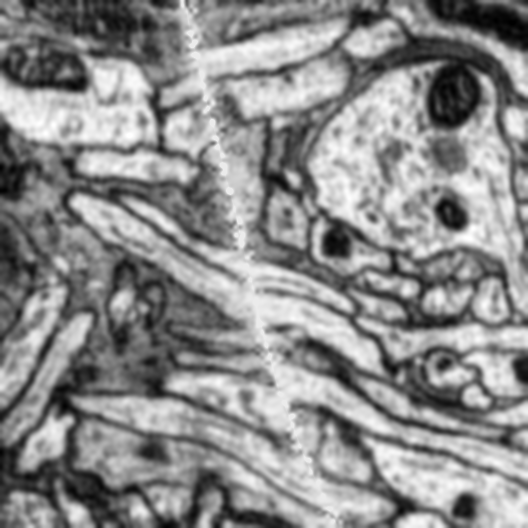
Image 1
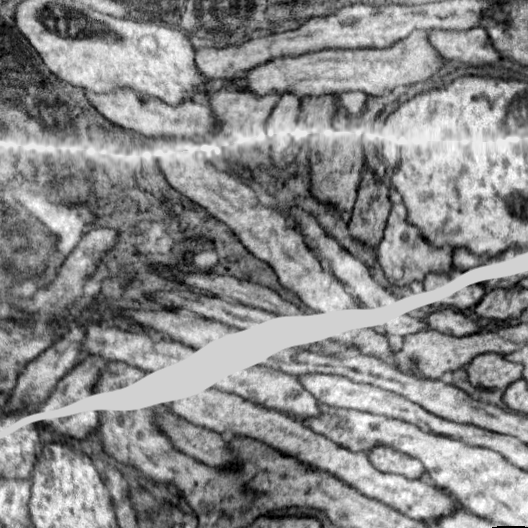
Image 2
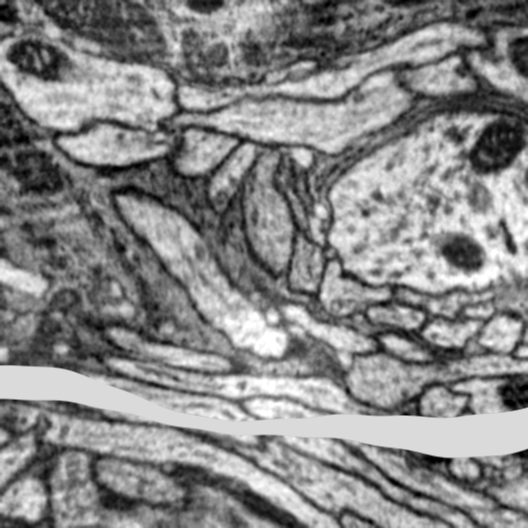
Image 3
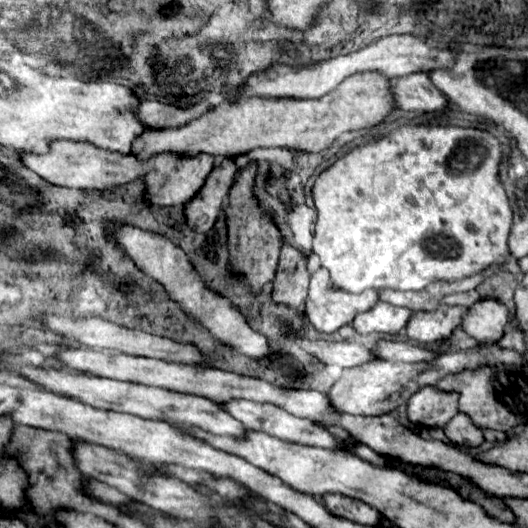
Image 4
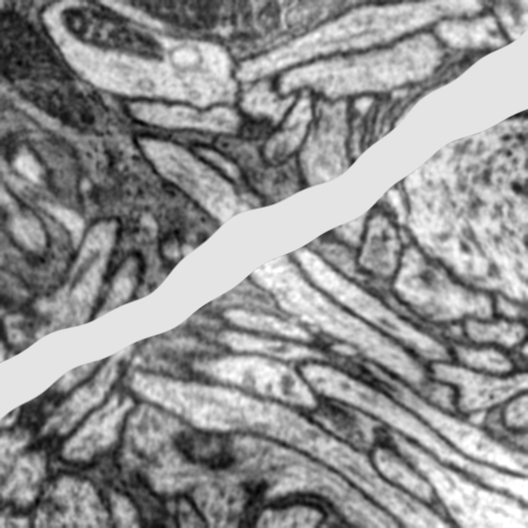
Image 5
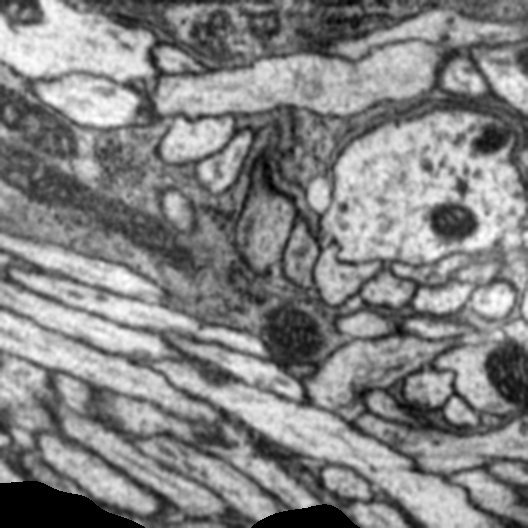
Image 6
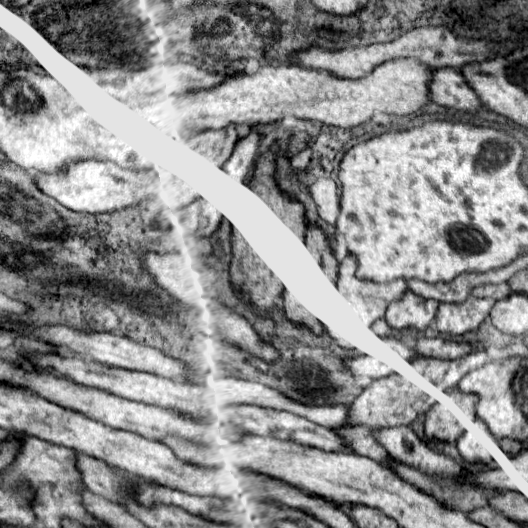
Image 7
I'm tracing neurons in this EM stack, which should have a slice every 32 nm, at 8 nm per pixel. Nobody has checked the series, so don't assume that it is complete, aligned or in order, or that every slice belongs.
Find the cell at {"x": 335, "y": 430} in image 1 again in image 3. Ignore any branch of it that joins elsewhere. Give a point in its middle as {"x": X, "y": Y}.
{"x": 355, "y": 526}

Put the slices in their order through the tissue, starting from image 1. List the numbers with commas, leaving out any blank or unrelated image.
1, 5, 2, 3, 4, 7, 6

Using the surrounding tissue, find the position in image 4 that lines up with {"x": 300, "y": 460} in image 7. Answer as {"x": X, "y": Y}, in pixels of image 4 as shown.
{"x": 280, "y": 454}

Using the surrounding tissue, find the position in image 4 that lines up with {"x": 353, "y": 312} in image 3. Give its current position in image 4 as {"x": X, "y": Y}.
{"x": 342, "y": 323}

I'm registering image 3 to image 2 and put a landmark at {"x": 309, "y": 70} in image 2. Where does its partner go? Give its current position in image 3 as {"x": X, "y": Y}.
{"x": 265, "y": 119}

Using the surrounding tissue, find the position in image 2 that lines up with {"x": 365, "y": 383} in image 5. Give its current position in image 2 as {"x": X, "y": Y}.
{"x": 362, "y": 382}

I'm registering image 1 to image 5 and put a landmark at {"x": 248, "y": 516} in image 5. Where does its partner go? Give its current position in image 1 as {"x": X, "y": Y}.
{"x": 205, "y": 522}

